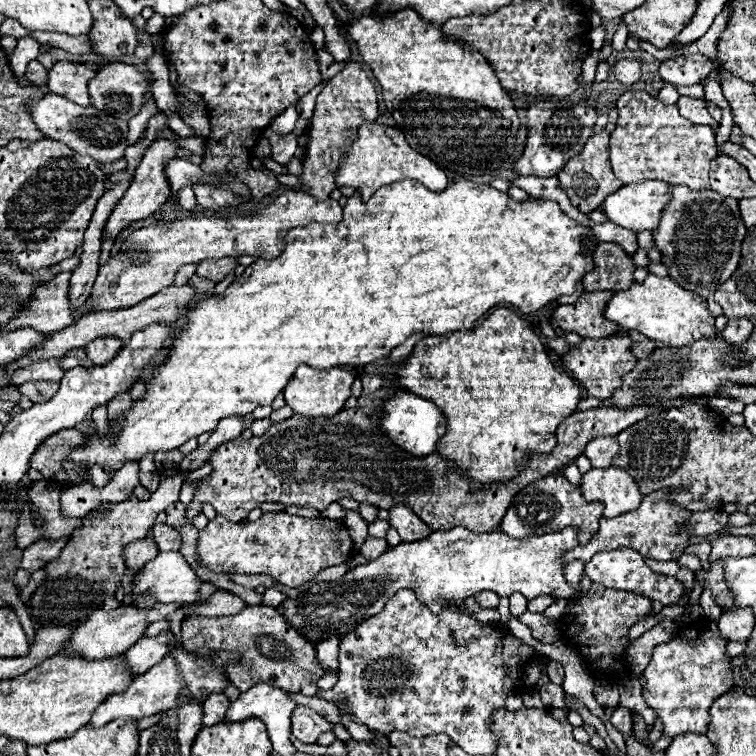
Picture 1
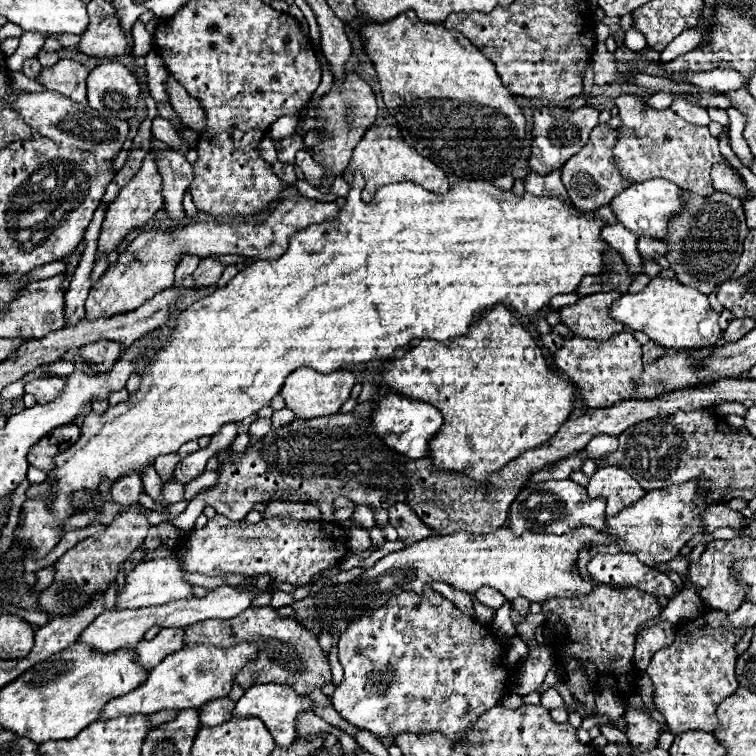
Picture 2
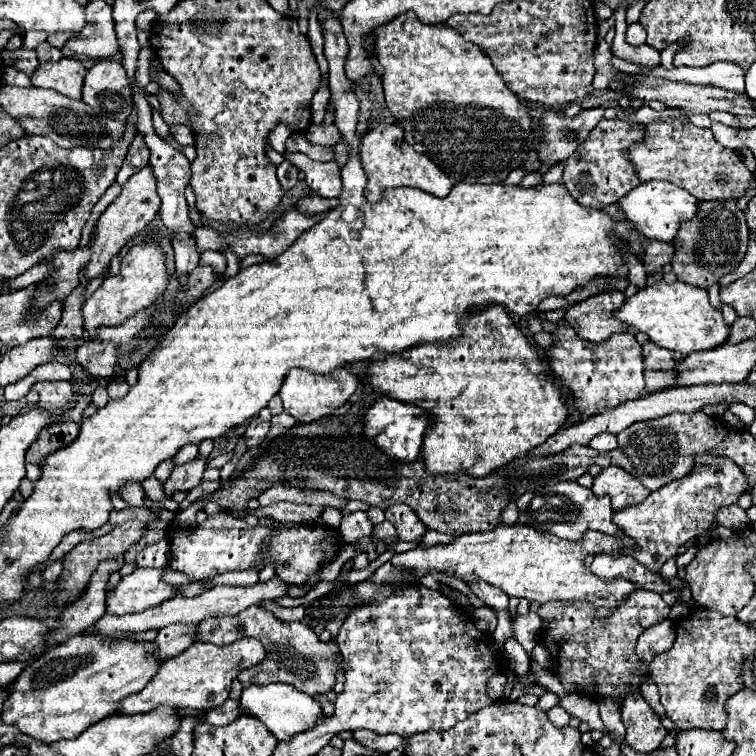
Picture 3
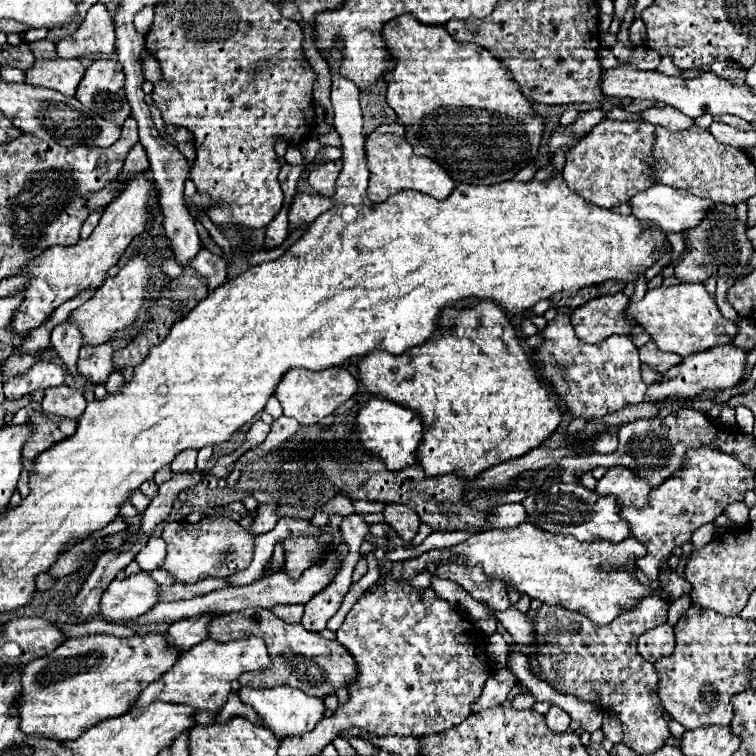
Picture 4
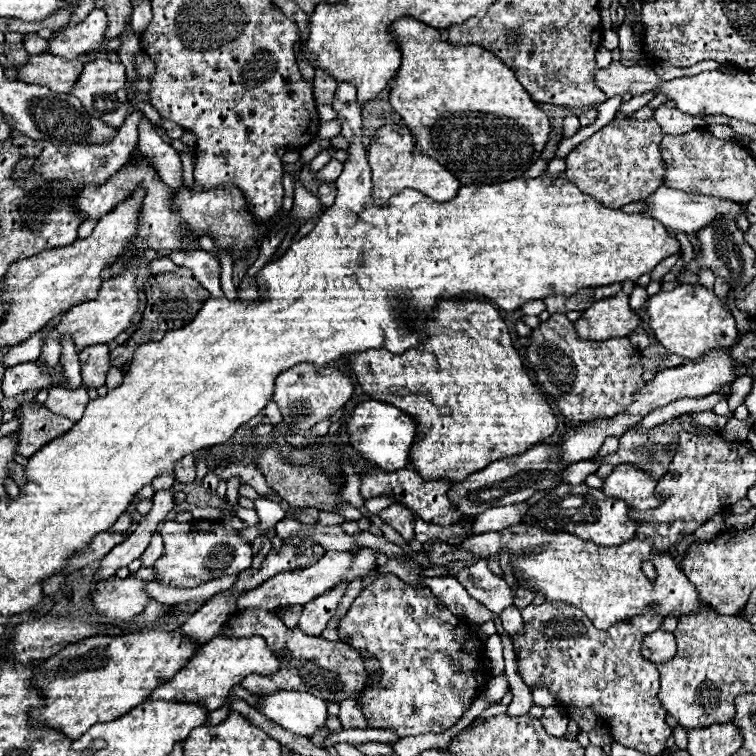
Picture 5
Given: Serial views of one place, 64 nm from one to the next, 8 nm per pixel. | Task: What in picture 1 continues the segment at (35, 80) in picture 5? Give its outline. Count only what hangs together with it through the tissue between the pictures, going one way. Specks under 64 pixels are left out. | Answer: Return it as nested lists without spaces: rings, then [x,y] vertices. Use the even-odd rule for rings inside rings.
[[[60,60],[56,66],[48,70],[46,86],[50,92],[60,94],[80,106],[90,106],[88,96],[88,80],[94,78],[96,72],[86,68],[84,64],[74,64],[70,60]]]

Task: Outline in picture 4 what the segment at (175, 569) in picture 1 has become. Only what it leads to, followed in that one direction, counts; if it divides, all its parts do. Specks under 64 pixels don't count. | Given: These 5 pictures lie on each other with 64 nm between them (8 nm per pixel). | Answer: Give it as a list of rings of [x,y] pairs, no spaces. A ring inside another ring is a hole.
[[[148,572],[132,574],[124,580],[112,580],[102,592],[100,614],[106,620],[134,620],[158,602],[158,584]]]

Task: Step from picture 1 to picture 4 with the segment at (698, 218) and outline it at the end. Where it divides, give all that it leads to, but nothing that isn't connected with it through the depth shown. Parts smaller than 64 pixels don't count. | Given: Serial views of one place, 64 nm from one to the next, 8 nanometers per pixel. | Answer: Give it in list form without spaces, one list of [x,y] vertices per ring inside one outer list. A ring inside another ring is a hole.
[[[714,204],[714,208],[706,214],[706,218],[700,222],[700,226],[684,232],[690,242],[690,252],[680,258],[680,262],[674,266],[676,276],[682,282],[704,282],[708,276],[734,276],[736,280],[742,280],[746,274],[750,274],[748,268],[750,258],[754,254],[754,248],[746,240],[746,226],[736,220],[734,206],[728,204]],[[714,270],[728,270],[728,272],[714,272]]]

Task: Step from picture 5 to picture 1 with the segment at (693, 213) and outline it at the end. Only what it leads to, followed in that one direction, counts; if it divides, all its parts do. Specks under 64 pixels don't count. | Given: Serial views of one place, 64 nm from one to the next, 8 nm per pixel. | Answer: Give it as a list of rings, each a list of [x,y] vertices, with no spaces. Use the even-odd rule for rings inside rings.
[[[644,180],[640,184],[626,184],[610,194],[600,206],[606,216],[632,232],[654,232],[660,222],[660,212],[672,200],[672,188],[662,180]]]

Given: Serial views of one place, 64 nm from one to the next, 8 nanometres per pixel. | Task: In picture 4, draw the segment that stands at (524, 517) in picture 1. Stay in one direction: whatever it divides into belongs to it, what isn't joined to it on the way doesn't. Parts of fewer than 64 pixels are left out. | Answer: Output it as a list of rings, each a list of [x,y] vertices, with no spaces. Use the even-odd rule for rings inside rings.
[[[552,484],[546,492],[540,492],[536,496],[528,496],[522,500],[526,508],[526,522],[538,526],[540,530],[552,532],[552,534],[566,534],[576,536],[580,542],[584,540],[608,540],[608,542],[620,542],[626,540],[632,532],[630,526],[620,520],[622,508],[614,504],[612,496],[596,496],[594,490],[584,488],[582,484]]]

